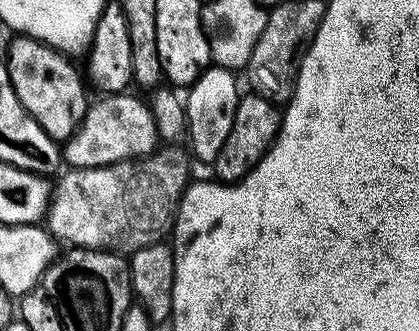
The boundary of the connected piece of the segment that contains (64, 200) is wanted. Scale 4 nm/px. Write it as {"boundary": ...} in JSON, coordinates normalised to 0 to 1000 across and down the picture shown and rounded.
{"boundary":[[[391,441],[379,453],[363,459],[356,471],[291,483],[282,486],[277,495],[239,498],[232,508],[174,508],[155,517],[150,529],[141,535],[146,544],[138,550],[131,547],[129,556],[124,613],[110,656],[110,686],[115,698],[134,716],[136,728],[153,734],[155,725],[155,731],[162,734],[162,743],[179,743],[186,749],[246,749],[253,761],[272,761],[279,767],[313,767],[327,761],[339,743],[389,728],[394,716],[403,710],[406,692],[415,674],[420,628],[430,616],[430,601],[439,595],[439,571],[446,568],[453,553],[453,535],[449,535],[451,462],[446,456],[442,456],[444,462],[420,456],[430,453],[413,453],[408,444]]]}

